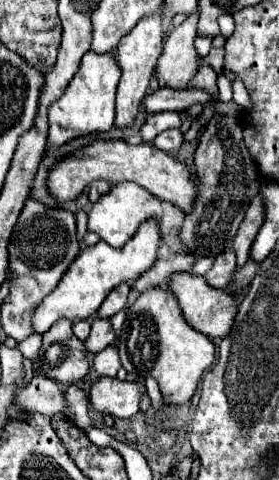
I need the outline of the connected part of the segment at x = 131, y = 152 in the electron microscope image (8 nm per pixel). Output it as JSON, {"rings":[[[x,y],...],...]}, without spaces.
{"rings":[[[95,141],[81,151],[73,153],[71,157],[63,159],[51,173],[49,173],[49,189],[57,201],[71,201],[77,199],[93,181],[107,181],[109,185],[117,185],[123,181],[133,181],[143,189],[151,191],[161,201],[167,201],[179,207],[183,213],[193,211],[197,185],[193,179],[191,169],[177,161],[171,153],[157,149],[151,143],[129,145],[125,141]]]}

